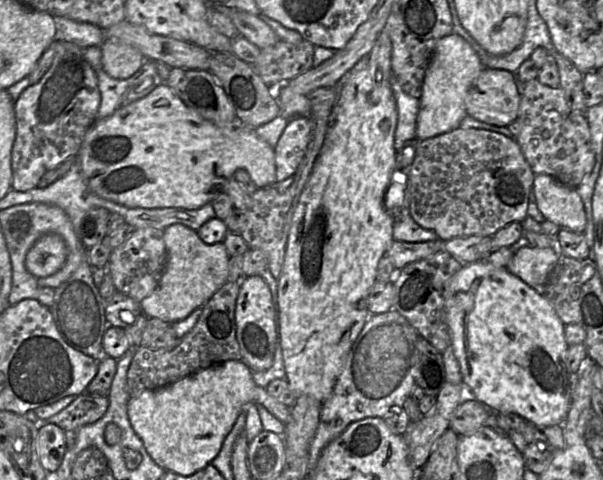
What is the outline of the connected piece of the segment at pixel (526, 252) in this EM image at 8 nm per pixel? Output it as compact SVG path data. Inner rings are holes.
M528 246L518 249L506 268L538 293L544 294L548 276L557 260L557 254L550 247Z

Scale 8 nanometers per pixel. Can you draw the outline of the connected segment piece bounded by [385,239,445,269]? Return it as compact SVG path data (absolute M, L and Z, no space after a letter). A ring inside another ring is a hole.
M437 239L425 242L393 241L385 256L394 267L403 269L408 264L427 258L438 251L445 250L445 240Z

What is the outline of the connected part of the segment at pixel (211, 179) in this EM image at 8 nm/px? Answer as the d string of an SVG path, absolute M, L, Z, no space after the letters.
M162 83L155 87L148 95L126 106L117 109L107 118L95 120L87 130L84 140L77 154L89 188L98 196L129 208L179 208L198 209L212 202L220 193L226 192L226 185L234 173L244 168L249 173L253 182L259 187L270 187L277 183L274 148L268 142L261 139L256 128L243 125L238 129L219 127L211 121L203 118L196 110L188 107L175 92Z

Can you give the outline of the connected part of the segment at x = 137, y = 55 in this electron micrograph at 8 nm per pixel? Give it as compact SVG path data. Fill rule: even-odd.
M105 38L100 48L102 67L107 75L115 79L131 77L147 59L138 49L109 38Z

